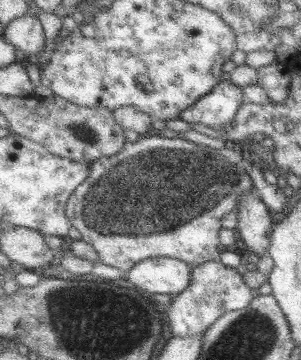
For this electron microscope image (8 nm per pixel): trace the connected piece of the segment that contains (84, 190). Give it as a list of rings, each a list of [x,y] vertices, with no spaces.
[[[155,132],[151,135],[140,135],[136,141],[128,141],[125,143],[125,148],[116,155],[110,157],[98,158],[95,162],[91,162],[92,173],[89,178],[73,193],[67,203],[67,215],[81,234],[81,240],[90,243],[96,252],[100,263],[106,266],[111,266],[117,270],[122,270],[125,273],[130,272],[136,267],[136,263],[145,262],[150,257],[168,257],[180,259],[190,266],[204,266],[210,262],[218,262],[222,257],[222,253],[229,250],[221,241],[221,232],[223,227],[223,219],[225,215],[239,209],[239,205],[243,195],[247,191],[252,191],[255,188],[255,183],[251,174],[252,161],[249,160],[248,154],[236,153],[230,144],[225,144],[223,148],[215,149],[207,147],[203,144],[194,145],[192,141],[182,139],[180,137],[170,138],[161,137]]]

